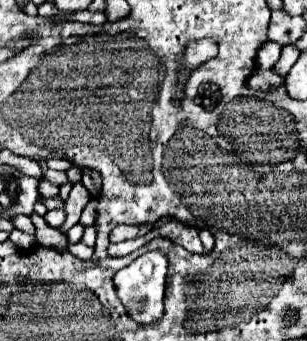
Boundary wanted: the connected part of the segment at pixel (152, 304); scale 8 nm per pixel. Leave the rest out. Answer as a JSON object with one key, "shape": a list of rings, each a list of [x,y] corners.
{"shape":[[[147,252],[139,256],[129,266],[121,268],[113,276],[115,292],[121,304],[125,306],[129,318],[137,324],[153,324],[163,316],[163,292],[165,292],[165,276],[167,276],[167,256],[163,252]]]}

